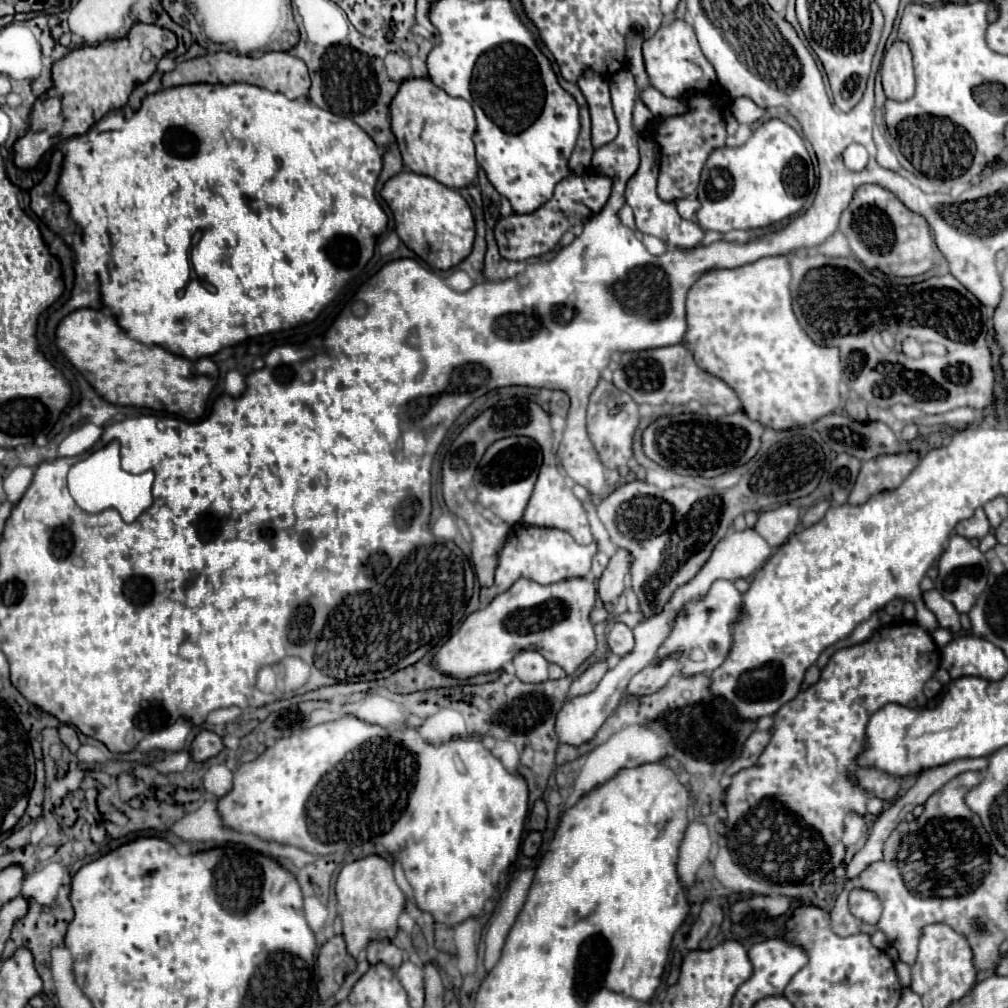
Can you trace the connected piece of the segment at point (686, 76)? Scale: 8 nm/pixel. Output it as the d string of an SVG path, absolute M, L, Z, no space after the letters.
M673 20L671 24L661 26L653 38L643 42L643 56L651 84L665 96L679 98L691 92L707 90L717 84L715 68L703 56L697 36L685 20Z

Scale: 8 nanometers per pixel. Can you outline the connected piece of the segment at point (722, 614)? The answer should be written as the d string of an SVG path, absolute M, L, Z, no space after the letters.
M715 580L703 598L691 600L675 616L673 628L657 650L655 662L661 662L671 654L679 654L681 676L689 678L695 674L711 674L723 664L731 650L731 624L735 622L741 606L741 592L735 588L735 584L731 580Z

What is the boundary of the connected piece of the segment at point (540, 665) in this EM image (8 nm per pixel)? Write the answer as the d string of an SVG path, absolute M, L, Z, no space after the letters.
M523 650L513 660L515 674L521 682L545 682L547 676L547 660L537 650Z

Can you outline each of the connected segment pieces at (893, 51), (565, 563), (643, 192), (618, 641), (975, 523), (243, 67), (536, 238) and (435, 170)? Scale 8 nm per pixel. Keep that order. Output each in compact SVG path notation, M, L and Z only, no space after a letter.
M895 42L883 58L881 64L881 78L883 90L889 100L909 100L915 94L915 76L913 76L913 62L911 50L905 42Z
M527 524L513 526L505 546L499 552L495 584L491 588L481 588L481 604L487 606L495 596L507 592L519 578L529 578L537 584L555 584L557 580L567 580L573 576L585 578L591 570L591 560L595 554L597 554L595 542L581 546L563 530L539 528L539 526L527 526Z
M647 164L645 168L639 168L639 178L635 178L635 182L627 184L627 204L633 208L635 214L635 222L637 222L637 230L643 234L651 234L661 238L669 248L695 248L701 244L703 240L703 230L699 228L699 224L683 220L677 214L677 206L675 202L663 202L657 196L657 170L653 170L655 164Z
M617 622L609 634L607 634L607 646L613 654L617 656L625 656L633 650L635 646L635 640L633 640L633 632L623 624L623 622Z
M977 508L973 518L957 524L957 534L965 536L965 538L983 538L985 534L989 534L989 530L991 530L991 526L989 526L989 520L987 520L983 508Z
M213 52L213 54L205 54L201 58L181 62L173 72L163 74L163 88L197 84L197 82L205 82L205 84L215 84L215 82L219 82L219 84L235 84L235 82L255 84L255 86L261 86L261 88L271 90L271 92L281 92L287 98L303 98L303 96L307 96L307 92L311 88L311 80L309 80L309 72L307 72L305 62L289 52L267 52L261 58L249 58L249 56L231 54L231 52Z
M569 174L565 180L561 180L561 184L557 184L555 194L549 202L545 202L541 208L537 208L531 214L511 214L507 218L501 218L495 226L495 238L499 244L499 252L503 258L507 260L527 260L527 258L535 258L541 256L545 252L549 252L557 240L561 240L563 232L569 226L577 226L583 224L589 216L601 212L601 208L605 206L605 202L609 200L611 194L612 182L607 176L599 176L599 174Z
M427 78L405 80L391 102L391 128L411 172L431 176L447 188L463 188L477 180L479 166L473 146L477 124L467 100L449 96Z

